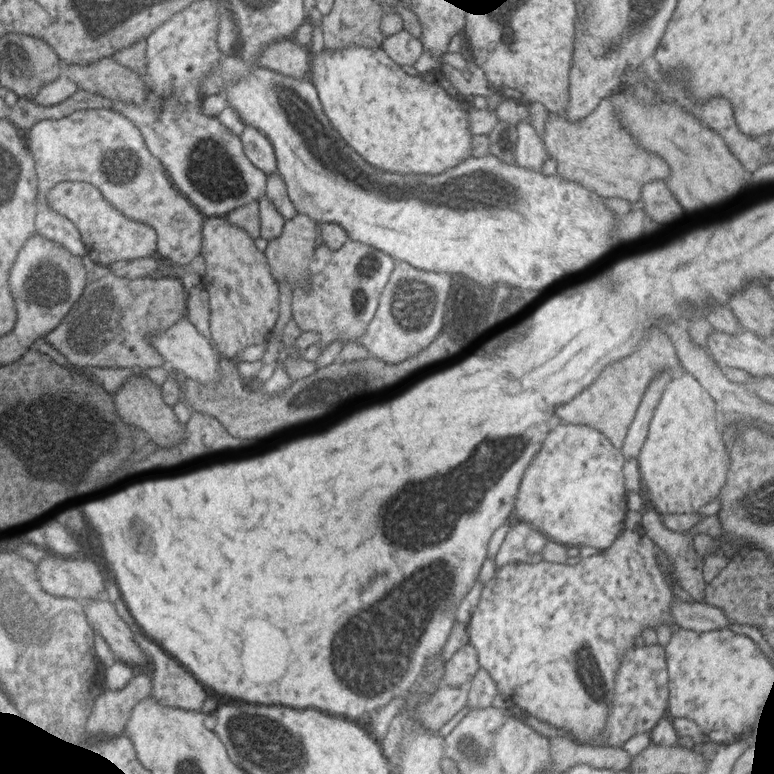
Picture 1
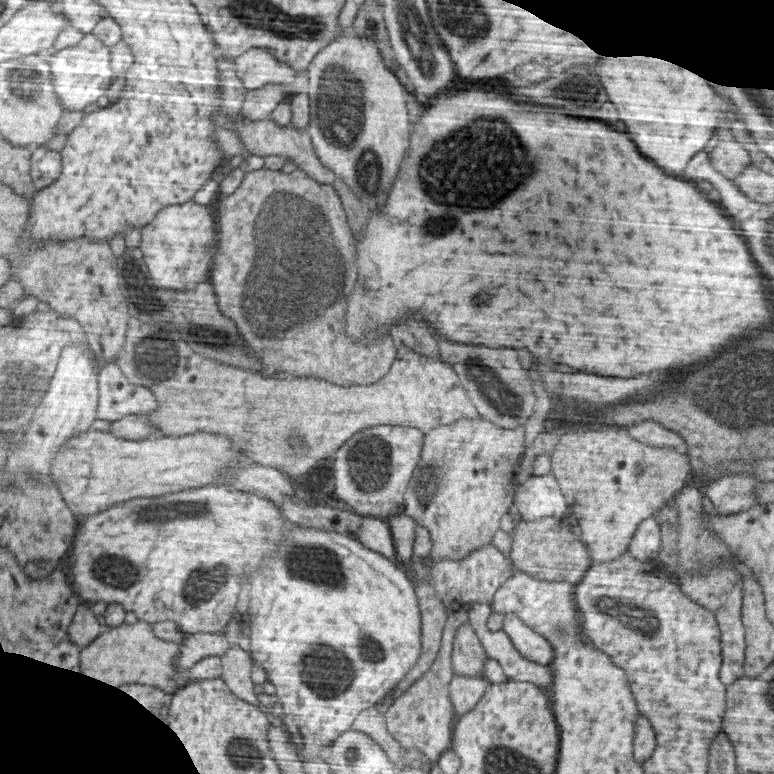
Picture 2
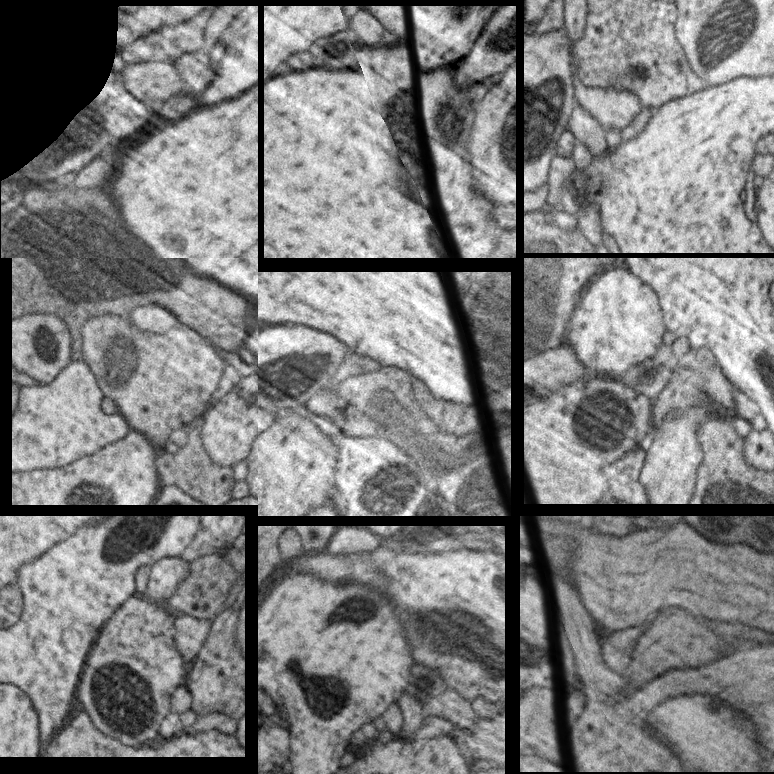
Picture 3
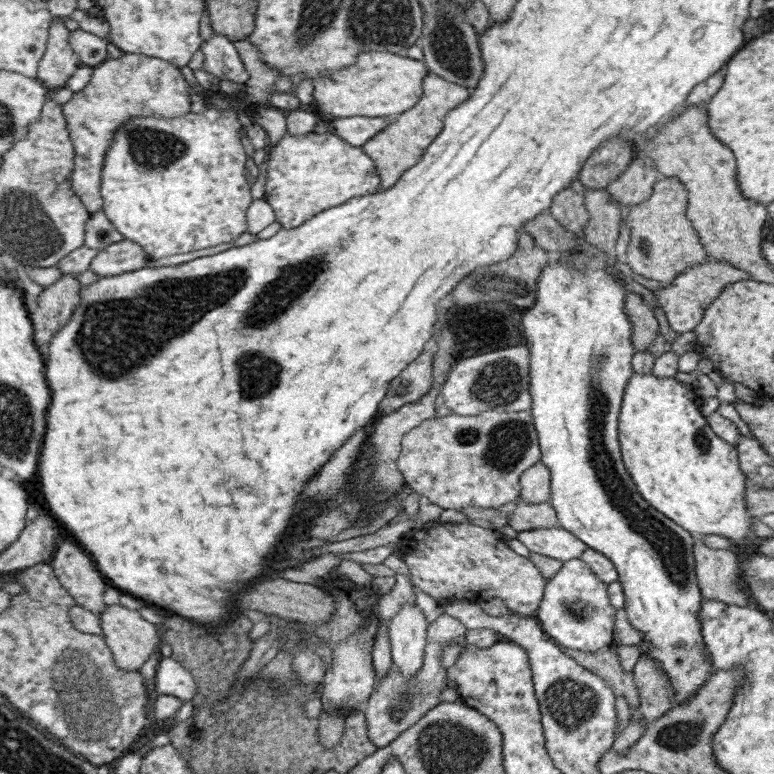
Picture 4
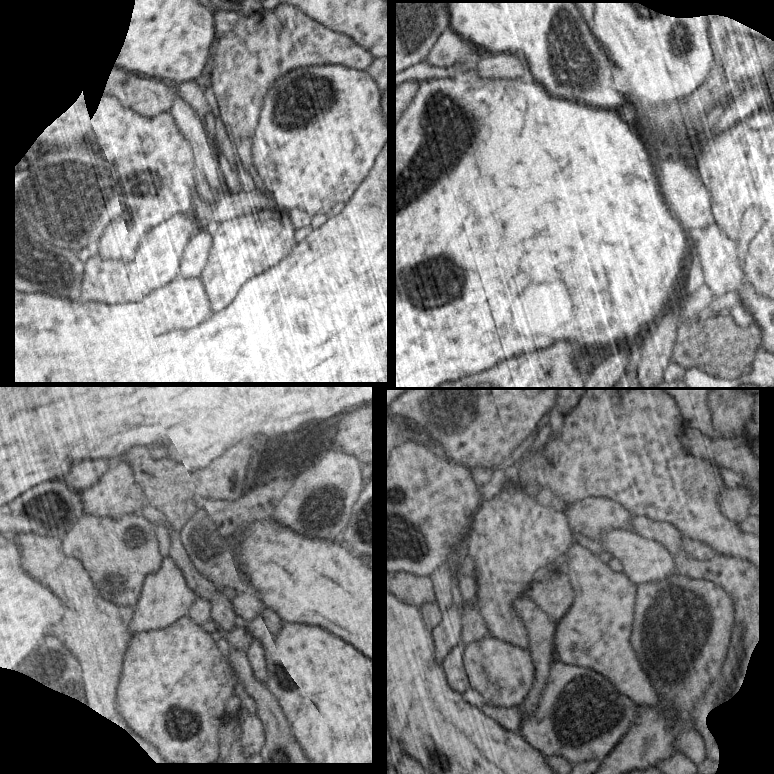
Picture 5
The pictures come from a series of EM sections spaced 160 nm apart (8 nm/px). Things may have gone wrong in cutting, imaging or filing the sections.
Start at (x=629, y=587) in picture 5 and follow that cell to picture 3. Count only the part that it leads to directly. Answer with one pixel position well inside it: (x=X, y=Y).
(x=53, y=426)

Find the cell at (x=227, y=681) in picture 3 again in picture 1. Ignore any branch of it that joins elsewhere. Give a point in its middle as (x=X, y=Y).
(x=354, y=19)

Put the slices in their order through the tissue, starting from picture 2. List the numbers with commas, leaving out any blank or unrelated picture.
2, 3, 1, 4, 5

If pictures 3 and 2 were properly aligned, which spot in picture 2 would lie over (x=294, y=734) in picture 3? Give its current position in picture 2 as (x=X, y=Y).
(x=347, y=726)

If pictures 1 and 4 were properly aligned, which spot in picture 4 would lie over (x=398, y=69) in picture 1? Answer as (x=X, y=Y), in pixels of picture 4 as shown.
(x=708, y=437)

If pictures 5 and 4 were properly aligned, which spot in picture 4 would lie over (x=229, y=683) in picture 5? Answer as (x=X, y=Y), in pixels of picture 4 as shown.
(x=738, y=399)

